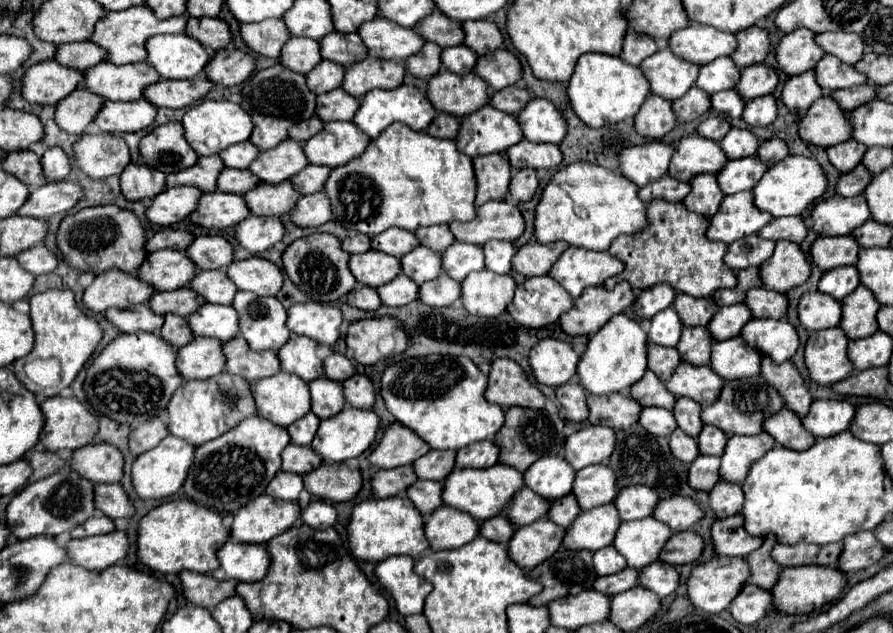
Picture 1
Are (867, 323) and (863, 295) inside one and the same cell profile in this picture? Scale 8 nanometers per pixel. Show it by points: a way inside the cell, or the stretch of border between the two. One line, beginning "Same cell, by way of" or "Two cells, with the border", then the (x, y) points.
Same cell, by way of (869, 310)

